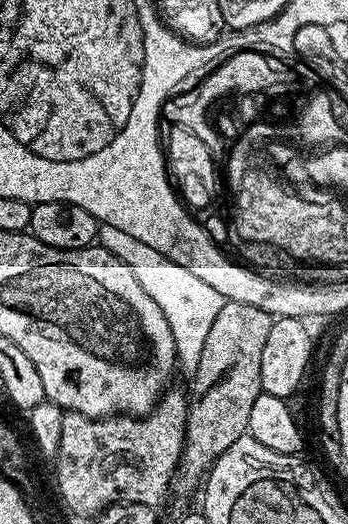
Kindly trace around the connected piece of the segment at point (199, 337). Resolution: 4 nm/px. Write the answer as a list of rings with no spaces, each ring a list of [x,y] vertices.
[[[102,225],[98,231],[97,244],[116,255],[116,259],[120,259],[120,263],[124,263],[128,271],[136,275],[137,282],[144,289],[144,295],[148,295],[148,299],[154,299],[156,307],[164,311],[164,319],[168,319],[168,327],[172,327],[172,339],[176,343],[177,368],[186,379],[193,379],[196,367],[200,367],[200,351],[204,351],[204,342],[208,339],[208,331],[223,305],[224,294],[216,291],[216,287],[209,283],[204,283],[204,279],[192,275],[188,267],[172,263],[172,259],[148,247],[148,243],[140,243],[140,239],[120,231],[120,227]]]

